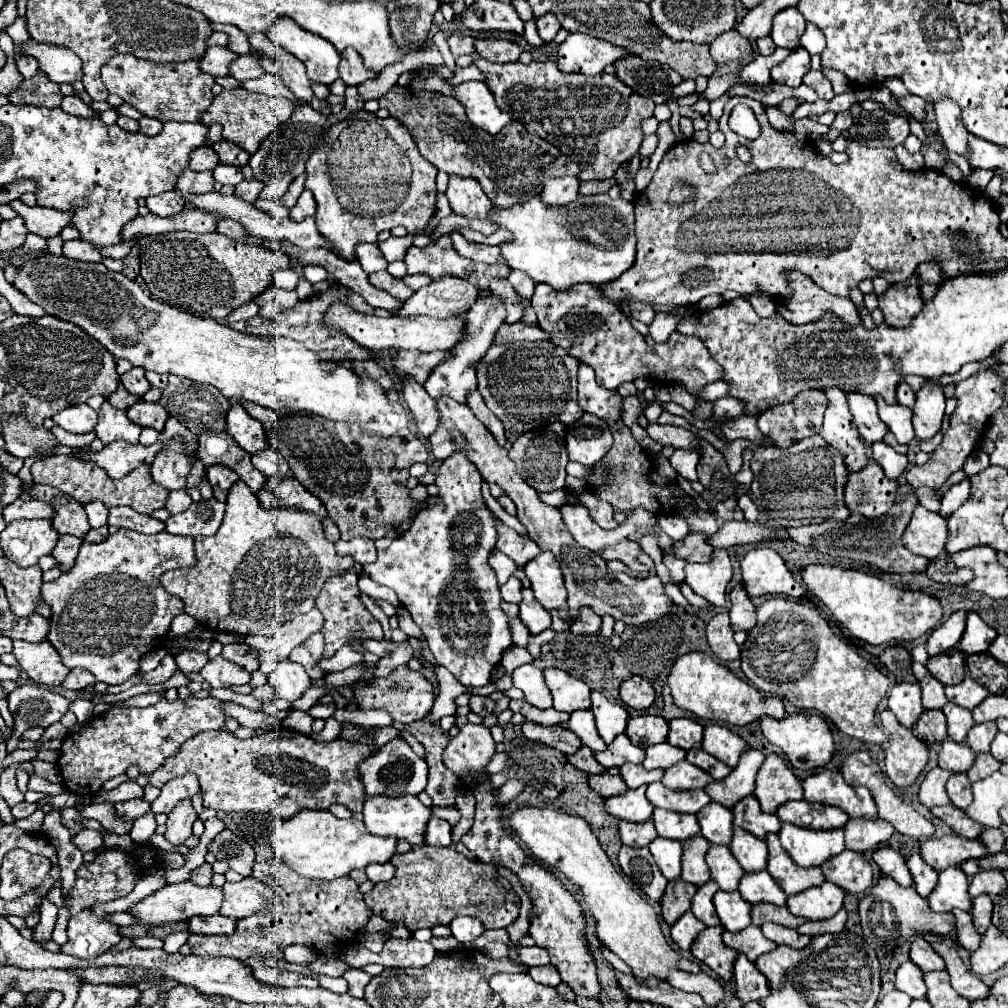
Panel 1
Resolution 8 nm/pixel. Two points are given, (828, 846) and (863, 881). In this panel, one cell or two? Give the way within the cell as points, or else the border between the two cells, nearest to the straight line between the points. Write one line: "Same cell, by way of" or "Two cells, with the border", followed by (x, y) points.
Two cells, with the border (820, 867), (822, 866), (822, 864), (825, 864), (828, 860), (830, 860), (830, 858), (833, 858), (834, 856), (841, 854), (845, 849)

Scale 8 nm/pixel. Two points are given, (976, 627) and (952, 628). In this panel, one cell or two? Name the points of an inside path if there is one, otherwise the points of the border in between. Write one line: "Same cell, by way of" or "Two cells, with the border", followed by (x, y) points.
Two cells, with the border (957, 647), (958, 642), (960, 642), (960, 638), (962, 638), (966, 627), (967, 613)

